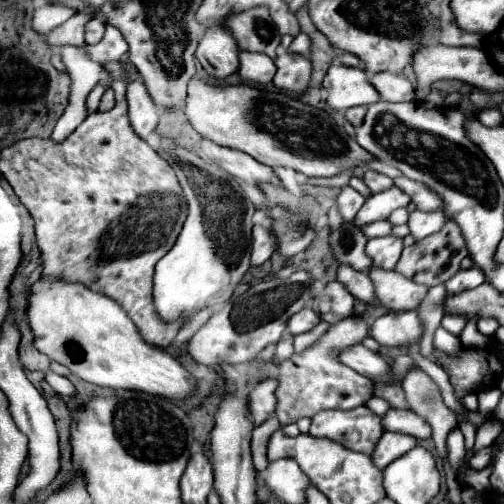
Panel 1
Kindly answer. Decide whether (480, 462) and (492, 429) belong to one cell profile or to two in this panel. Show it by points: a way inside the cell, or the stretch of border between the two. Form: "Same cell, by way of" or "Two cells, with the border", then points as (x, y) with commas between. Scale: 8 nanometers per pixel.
Two cells, with the border (467, 464), (468, 460), (478, 450), (484, 449), (485, 447), (491, 447)

